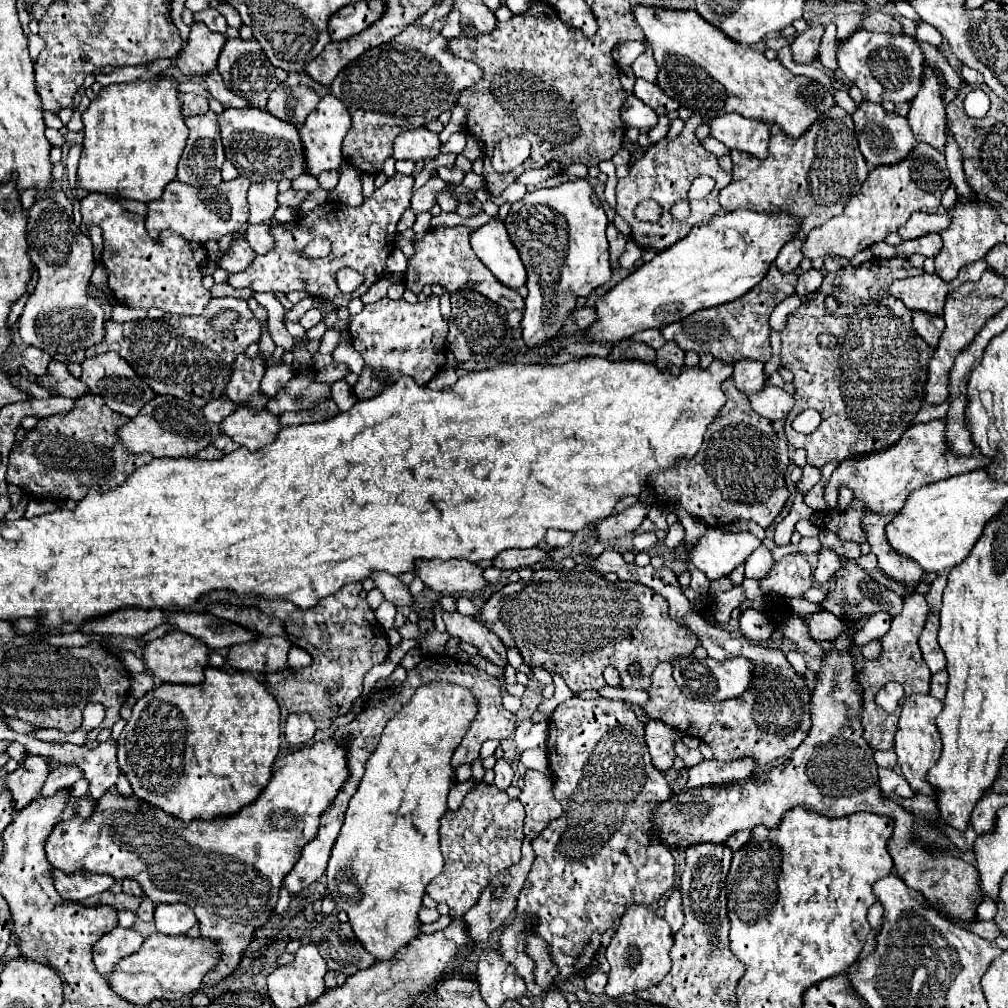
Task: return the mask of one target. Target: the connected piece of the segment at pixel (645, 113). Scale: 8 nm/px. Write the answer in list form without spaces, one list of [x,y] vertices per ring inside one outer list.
[[[628,95],[620,111],[622,111],[622,121],[626,127],[652,129],[658,121],[658,115],[648,105],[644,105],[636,95]]]

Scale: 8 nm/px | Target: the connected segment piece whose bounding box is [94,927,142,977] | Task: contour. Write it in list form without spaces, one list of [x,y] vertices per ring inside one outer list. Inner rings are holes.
[[[116,927],[108,935],[100,937],[94,943],[94,965],[96,969],[106,977],[112,967],[124,957],[134,951],[138,951],[138,945],[142,943],[142,935],[134,929]]]

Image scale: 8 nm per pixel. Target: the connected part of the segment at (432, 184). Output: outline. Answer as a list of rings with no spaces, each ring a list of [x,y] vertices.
[[[432,171],[430,181],[424,187],[420,187],[418,191],[414,191],[414,195],[412,195],[412,211],[414,211],[414,215],[430,211],[430,207],[436,203],[434,193],[444,191],[444,189],[446,189],[446,183],[438,177],[438,171]]]

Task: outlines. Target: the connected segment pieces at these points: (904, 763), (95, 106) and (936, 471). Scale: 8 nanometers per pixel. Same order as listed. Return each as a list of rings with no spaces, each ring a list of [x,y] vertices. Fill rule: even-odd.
[[[922,693],[910,695],[910,697],[906,697],[906,701],[902,705],[898,731],[896,731],[896,749],[894,751],[898,755],[902,775],[914,791],[924,793],[924,795],[936,795],[936,787],[932,787],[926,781],[926,775],[928,775],[930,767],[936,765],[936,761],[940,759],[940,751],[942,751],[940,733],[934,723],[934,717],[938,717],[940,711],[942,711],[942,701],[938,701],[930,695],[922,695]]]
[[[170,75],[102,87],[82,113],[84,147],[78,163],[80,185],[88,191],[136,201],[158,199],[164,185],[176,179],[176,165],[188,139],[178,95],[178,81]]]
[[[936,419],[928,423],[918,423],[914,427],[908,427],[904,431],[904,437],[900,437],[900,441],[892,445],[892,449],[884,449],[884,453],[868,453],[868,457],[848,457],[848,461],[838,465],[826,485],[824,497],[828,507],[820,513],[822,525],[826,527],[826,531],[836,533],[838,539],[862,545],[868,541],[868,535],[862,529],[864,509],[868,509],[868,513],[894,513],[904,505],[906,497],[914,489],[936,483],[940,479],[948,479],[952,475],[984,469],[986,465],[990,465],[990,461],[986,457],[980,457],[978,453],[968,457],[954,457],[948,453],[944,439],[944,421]],[[840,485],[848,485],[854,491],[854,501],[844,511],[838,509],[836,501],[836,489]]]

